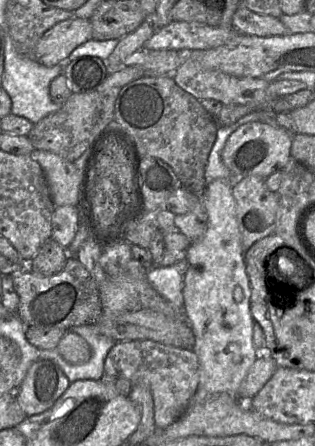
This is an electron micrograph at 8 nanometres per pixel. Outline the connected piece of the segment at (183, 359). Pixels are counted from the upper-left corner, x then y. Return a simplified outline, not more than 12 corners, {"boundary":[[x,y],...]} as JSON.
{"boundary":[[116,343],[104,374],[147,385],[155,426],[182,416],[198,391],[193,350]]}

